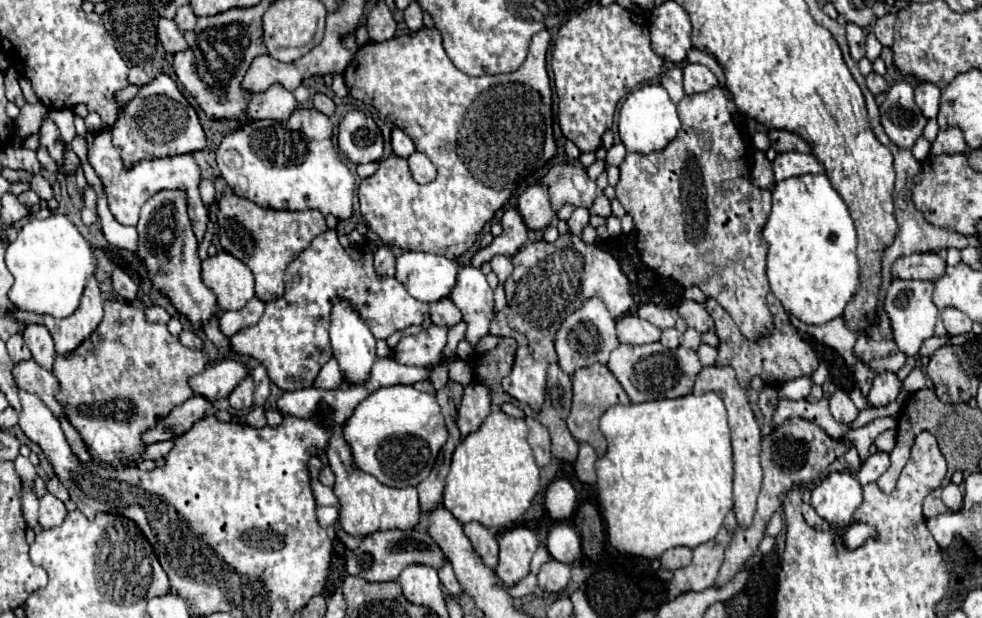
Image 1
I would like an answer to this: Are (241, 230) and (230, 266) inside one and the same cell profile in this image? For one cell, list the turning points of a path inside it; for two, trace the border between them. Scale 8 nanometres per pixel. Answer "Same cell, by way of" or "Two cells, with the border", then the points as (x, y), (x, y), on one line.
Two cells, with the border (224, 250), (250, 268), (255, 281), (255, 296)

